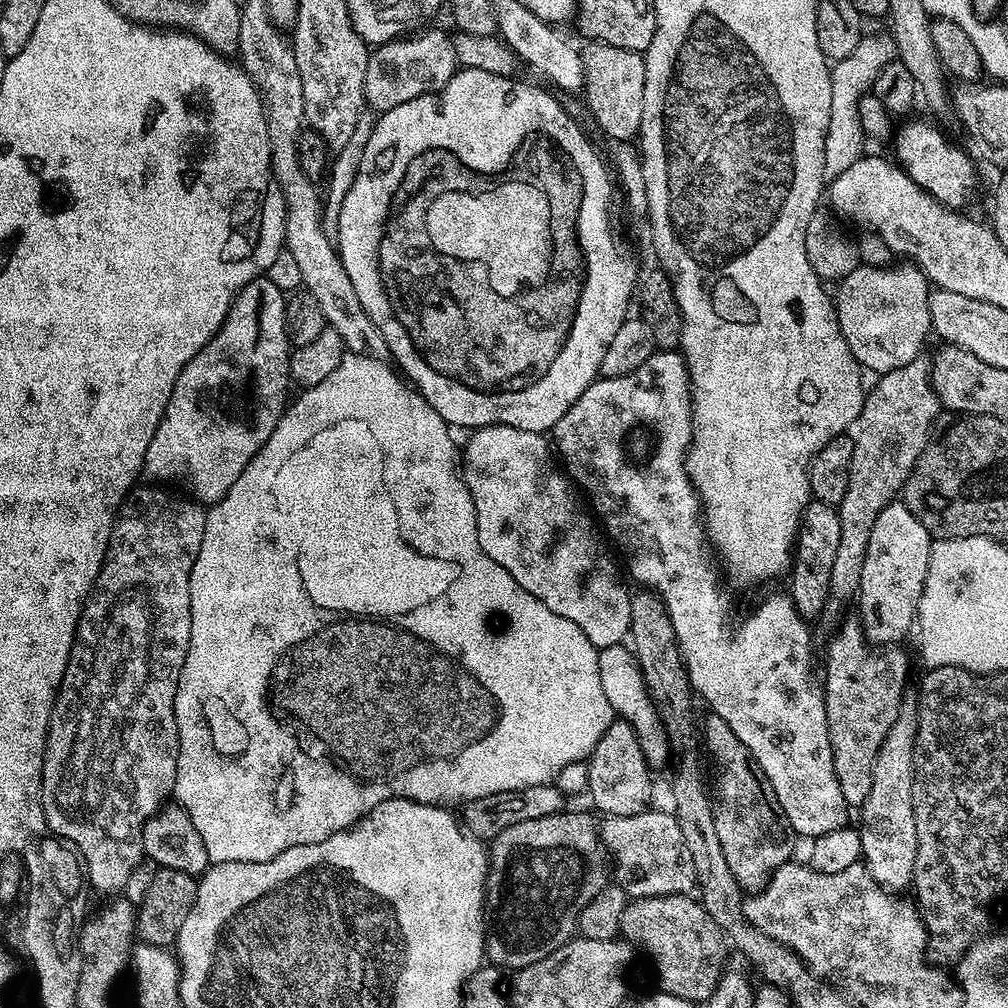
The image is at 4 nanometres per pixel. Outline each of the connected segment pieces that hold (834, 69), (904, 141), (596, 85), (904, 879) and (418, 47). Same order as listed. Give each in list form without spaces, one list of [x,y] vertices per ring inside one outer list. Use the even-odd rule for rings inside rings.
[[[861,35],[854,54],[837,60],[831,65],[830,126],[826,130],[826,138],[824,139],[825,177],[831,178],[842,174],[842,170],[846,170],[846,166],[859,160],[865,151],[866,137],[859,124],[858,99],[871,89],[878,70],[882,70],[882,66],[897,59],[896,41],[891,35],[888,36]]]
[[[912,120],[901,128],[899,125],[894,132],[895,140],[895,159],[923,192],[930,193],[946,208],[960,210],[965,207],[963,204],[971,198],[972,187],[976,184],[975,166],[977,167],[965,149],[964,153],[954,141],[948,140],[947,134],[938,125],[931,124],[928,120]]]
[[[588,42],[580,52],[584,86],[582,96],[588,99],[586,108],[592,111],[596,124],[612,142],[632,142],[640,135],[644,95],[646,94],[646,66],[641,53],[622,50],[618,46]]]
[[[905,698],[902,702],[898,718],[894,720],[894,726],[890,726],[890,734],[886,734],[886,742],[882,742],[882,750],[878,750],[878,758],[874,758],[870,794],[866,794],[866,802],[858,808],[863,861],[872,877],[889,890],[900,890],[896,888],[912,884],[914,862],[918,854],[918,826],[914,826],[912,793],[918,730],[917,707],[915,699]]]
[[[423,32],[371,49],[364,87],[364,98],[369,109],[377,113],[388,112],[394,106],[402,106],[402,102],[410,102],[428,92],[440,92],[458,71],[456,51],[449,33]]]

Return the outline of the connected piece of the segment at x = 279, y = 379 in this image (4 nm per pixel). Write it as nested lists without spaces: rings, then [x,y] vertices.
[[[268,274],[251,280],[244,289],[236,293],[232,309],[222,326],[210,338],[210,342],[182,370],[164,411],[162,422],[144,459],[144,472],[157,476],[157,481],[185,480],[193,488],[195,499],[211,506],[221,500],[238,482],[242,470],[266,446],[274,426],[282,418],[290,403],[290,337],[288,334],[288,302],[286,292],[279,289],[275,280]]]

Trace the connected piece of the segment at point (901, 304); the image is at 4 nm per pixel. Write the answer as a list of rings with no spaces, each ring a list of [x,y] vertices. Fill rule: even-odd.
[[[901,263],[901,268],[859,266],[834,292],[838,326],[860,363],[869,373],[883,374],[914,362],[921,355],[924,339],[932,332],[928,293],[930,281],[915,264]]]

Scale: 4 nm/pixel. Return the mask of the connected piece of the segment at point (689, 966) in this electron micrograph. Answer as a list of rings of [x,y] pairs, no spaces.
[[[695,895],[642,896],[633,899],[624,911],[623,939],[637,949],[645,948],[656,967],[659,991],[678,994],[697,1006],[714,994],[726,971],[730,943],[722,927],[714,922]]]

